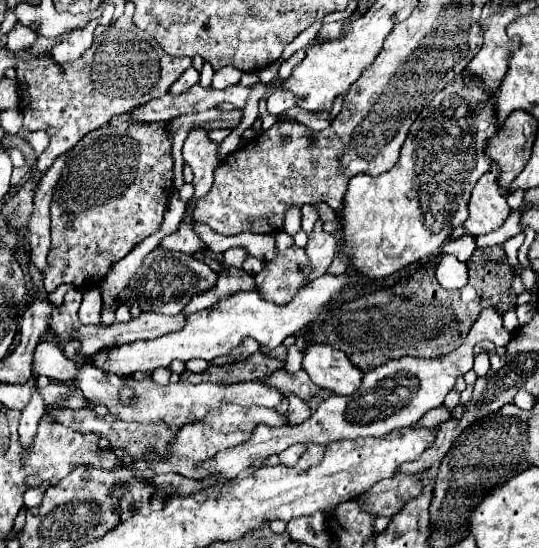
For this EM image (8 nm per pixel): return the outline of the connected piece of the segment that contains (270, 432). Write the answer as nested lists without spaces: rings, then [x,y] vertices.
[[[489,307],[485,309],[479,319],[475,321],[475,325],[471,327],[469,335],[465,337],[465,341],[449,355],[445,357],[439,357],[439,359],[415,359],[415,357],[401,357],[401,359],[395,359],[395,361],[387,361],[385,365],[365,373],[363,377],[363,383],[361,387],[351,393],[351,395],[331,395],[327,401],[323,401],[307,421],[303,421],[301,425],[293,427],[293,425],[287,425],[287,427],[263,427],[259,425],[255,429],[255,435],[247,441],[247,443],[241,443],[239,447],[231,447],[227,451],[221,451],[219,455],[215,455],[215,473],[213,477],[217,477],[217,481],[227,481],[235,475],[239,475],[243,469],[247,469],[249,465],[259,465],[263,463],[269,455],[275,455],[283,449],[287,449],[289,445],[293,443],[331,443],[331,441],[341,441],[341,439],[359,439],[359,437],[379,437],[379,435],[387,435],[399,427],[411,427],[415,425],[429,409],[435,409],[443,403],[445,395],[455,387],[455,381],[459,375],[465,375],[471,367],[473,367],[473,347],[485,339],[493,341],[497,347],[505,347],[513,337],[513,331],[507,331],[505,325],[503,325],[503,315],[495,309],[495,307]]]

